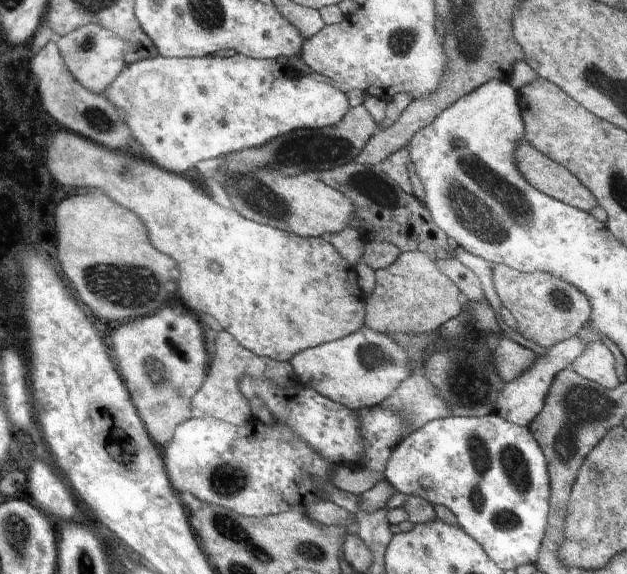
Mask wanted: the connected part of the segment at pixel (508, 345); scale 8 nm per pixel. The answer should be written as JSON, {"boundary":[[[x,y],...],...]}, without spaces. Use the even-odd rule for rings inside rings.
{"boundary":[[[504,336],[501,337],[499,346],[494,350],[493,362],[498,375],[505,383],[508,383],[525,372],[537,360],[537,357],[531,349]]]}

